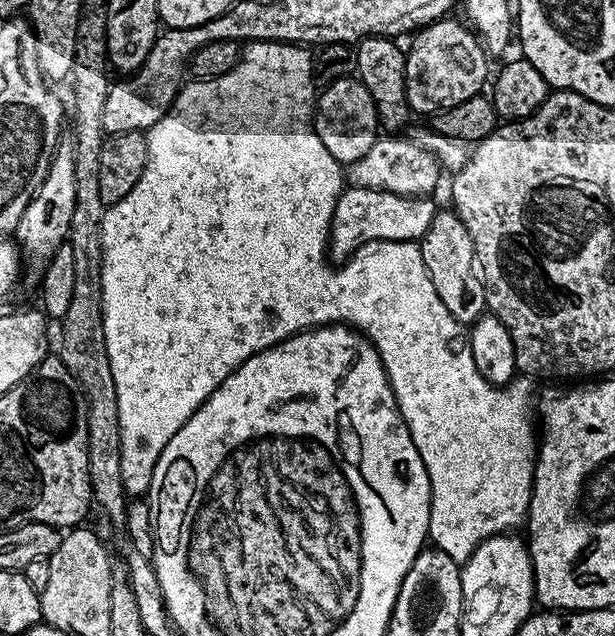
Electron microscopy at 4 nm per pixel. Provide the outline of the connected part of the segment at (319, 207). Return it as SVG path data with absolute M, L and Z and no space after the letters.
M249 42L244 45L241 58L238 60L235 67L227 74L223 74L214 80L198 80L194 79L192 82L186 83L181 91L177 93L175 102L169 108L169 113L163 117L159 122L155 122L155 126L151 126L147 133L147 166L143 166L143 174L139 177L139 182L135 182L135 186L131 189L131 194L127 194L127 198L123 198L119 202L108 205L103 214L103 294L101 301L103 302L103 334L107 338L107 358L111 358L111 378L115 378L115 394L117 395L117 405L119 406L119 426L121 427L121 465L123 466L123 486L126 493L133 498L141 498L152 489L153 475L155 474L155 466L159 462L159 458L163 454L163 450L167 446L167 442L171 442L171 438L175 438L175 434L180 430L184 424L191 418L191 414L195 414L195 410L205 399L212 394L216 388L226 378L231 375L237 367L243 362L247 362L247 358L251 358L255 354L259 354L263 350L267 350L276 344L282 344L288 336L294 336L297 332L304 332L307 328L315 328L327 324L348 324L349 327L357 329L361 335L366 336L372 344L377 347L379 358L385 367L385 373L389 379L391 390L397 399L397 409L401 411L401 416L405 420L407 430L411 434L411 438L415 442L415 446L419 450L419 458L423 458L423 466L429 475L429 534L428 539L431 541L432 547L443 550L443 554L447 554L447 558L451 558L456 564L464 565L466 560L471 558L471 554L477 547L483 543L487 538L492 536L500 536L508 533L510 530L517 530L517 527L526 523L529 515L529 503L533 497L533 466L537 459L537 450L539 447L538 437L535 435L535 428L533 432L533 392L529 389L530 381L525 378L514 378L504 386L496 384L488 384L483 378L483 374L479 374L479 370L475 370L475 358L471 358L471 346L469 345L469 334L466 325L461 324L455 318L451 318L451 310L447 310L447 306L443 306L443 302L439 298L439 294L435 294L435 286L431 286L431 278L427 274L427 266L423 266L423 254L421 253L420 243L411 240L390 240L387 248L389 248L389 268L345 268L349 266L334 266L327 259L327 249L329 246L329 227L331 226L331 218L335 210L335 202L341 197L343 191L343 168L338 164L337 159L330 154L327 146L323 146L323 142L319 138L319 134L313 128L313 110L315 107L315 85L313 81L313 61L314 57L309 56L310 49L299 44L276 44L275 42Z

